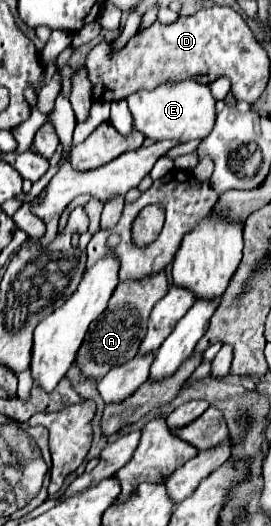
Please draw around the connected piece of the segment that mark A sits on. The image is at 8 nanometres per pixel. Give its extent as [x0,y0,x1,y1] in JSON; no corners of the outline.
[76,271,168,381]

